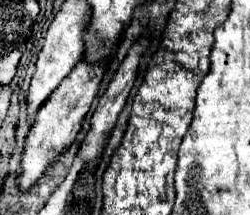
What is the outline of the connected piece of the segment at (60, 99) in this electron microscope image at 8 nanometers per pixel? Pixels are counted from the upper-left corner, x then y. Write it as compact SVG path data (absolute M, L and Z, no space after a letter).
M79 60L77 68L71 72L71 76L67 76L53 92L51 96L45 100L43 108L37 112L37 118L25 138L25 150L23 150L23 158L21 158L21 172L17 176L17 188L21 192L29 192L35 182L59 160L59 156L63 156L69 146L75 142L83 118L89 112L97 92L99 92L99 84L103 78L103 70L105 68L87 68L87 64L83 64L83 60Z

